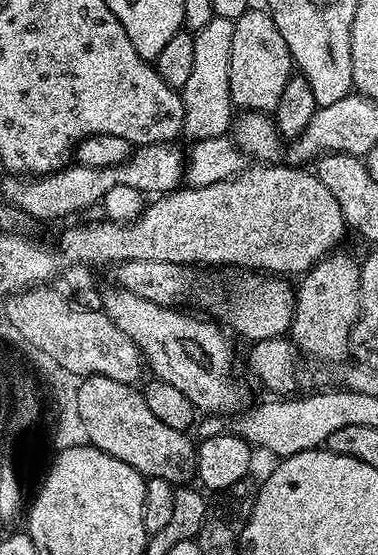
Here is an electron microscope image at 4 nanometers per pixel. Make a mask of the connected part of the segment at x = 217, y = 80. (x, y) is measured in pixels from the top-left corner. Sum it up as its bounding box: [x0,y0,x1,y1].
[180,17,234,142]

